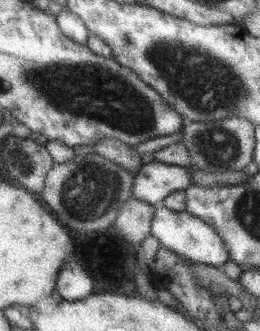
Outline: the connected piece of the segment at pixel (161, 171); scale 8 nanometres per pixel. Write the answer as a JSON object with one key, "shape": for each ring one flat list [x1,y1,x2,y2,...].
{"shape":[[153,161,143,164,140,171,135,173,132,193,136,199,158,206,170,193,192,185,186,167]]}

